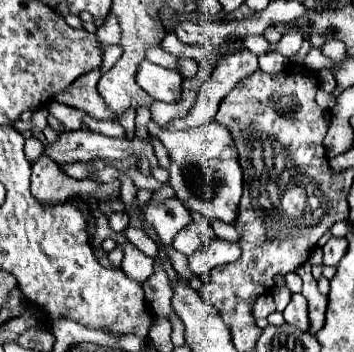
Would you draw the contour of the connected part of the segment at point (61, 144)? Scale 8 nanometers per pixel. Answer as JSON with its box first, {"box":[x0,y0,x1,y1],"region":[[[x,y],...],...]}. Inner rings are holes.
{"box":[44,129,158,166],"region":[[[78,129],[70,133],[60,133],[58,141],[46,143],[44,153],[52,157],[58,165],[66,163],[76,163],[76,161],[92,161],[98,157],[108,157],[108,159],[124,159],[128,155],[134,157],[148,157],[151,166],[158,166],[158,160],[152,149],[150,137],[146,141],[134,139],[116,139],[116,137],[106,137],[88,129]]]}

